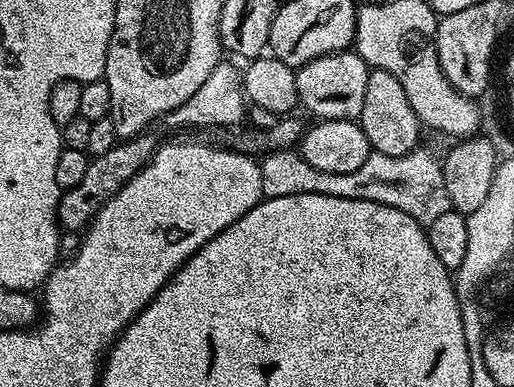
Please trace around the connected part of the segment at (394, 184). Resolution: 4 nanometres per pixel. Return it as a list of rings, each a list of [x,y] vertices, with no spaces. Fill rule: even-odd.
[[[296,149],[270,151],[259,160],[262,196],[273,199],[318,193],[326,197],[374,201],[378,205],[390,205],[390,209],[406,213],[406,217],[414,217],[414,221],[426,225],[435,221],[441,213],[452,210],[452,202],[450,193],[446,193],[441,160],[424,150],[417,149],[402,157],[390,157],[386,153],[372,151],[366,161],[362,161],[362,166],[354,169],[354,173],[322,173],[322,169],[314,169],[314,165],[303,159]]]

